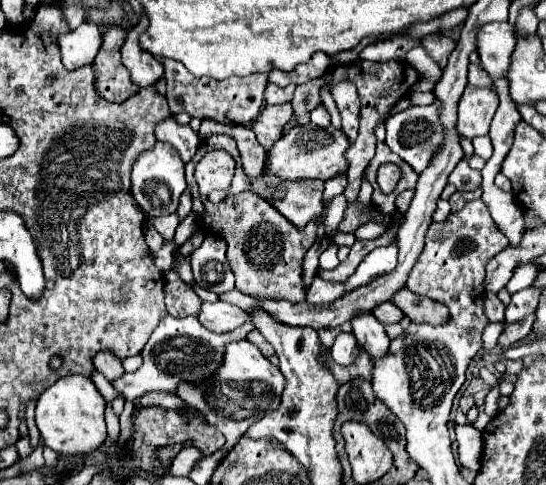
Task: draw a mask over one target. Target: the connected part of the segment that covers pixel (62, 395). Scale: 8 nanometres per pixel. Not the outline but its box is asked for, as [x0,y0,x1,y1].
[36,375,106,455]

